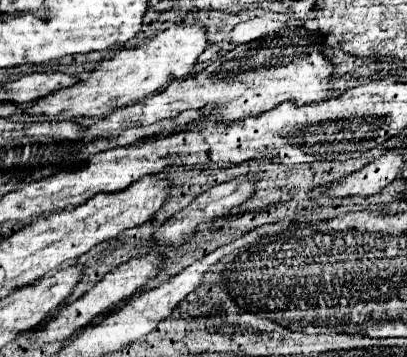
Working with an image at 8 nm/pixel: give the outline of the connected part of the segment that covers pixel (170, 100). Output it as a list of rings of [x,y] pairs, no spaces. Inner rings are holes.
[[[289,21],[289,31],[267,35],[247,45],[245,57],[223,57],[207,65],[201,73],[183,81],[173,81],[161,93],[155,93],[135,105],[115,109],[89,127],[91,135],[119,135],[127,127],[153,125],[161,119],[173,119],[185,109],[201,109],[215,103],[217,109],[211,115],[213,121],[239,121],[247,115],[259,115],[283,101],[295,101],[299,105],[321,101],[331,97],[331,81],[335,65],[325,57],[325,41],[317,37],[317,31],[305,29],[299,21]]]

